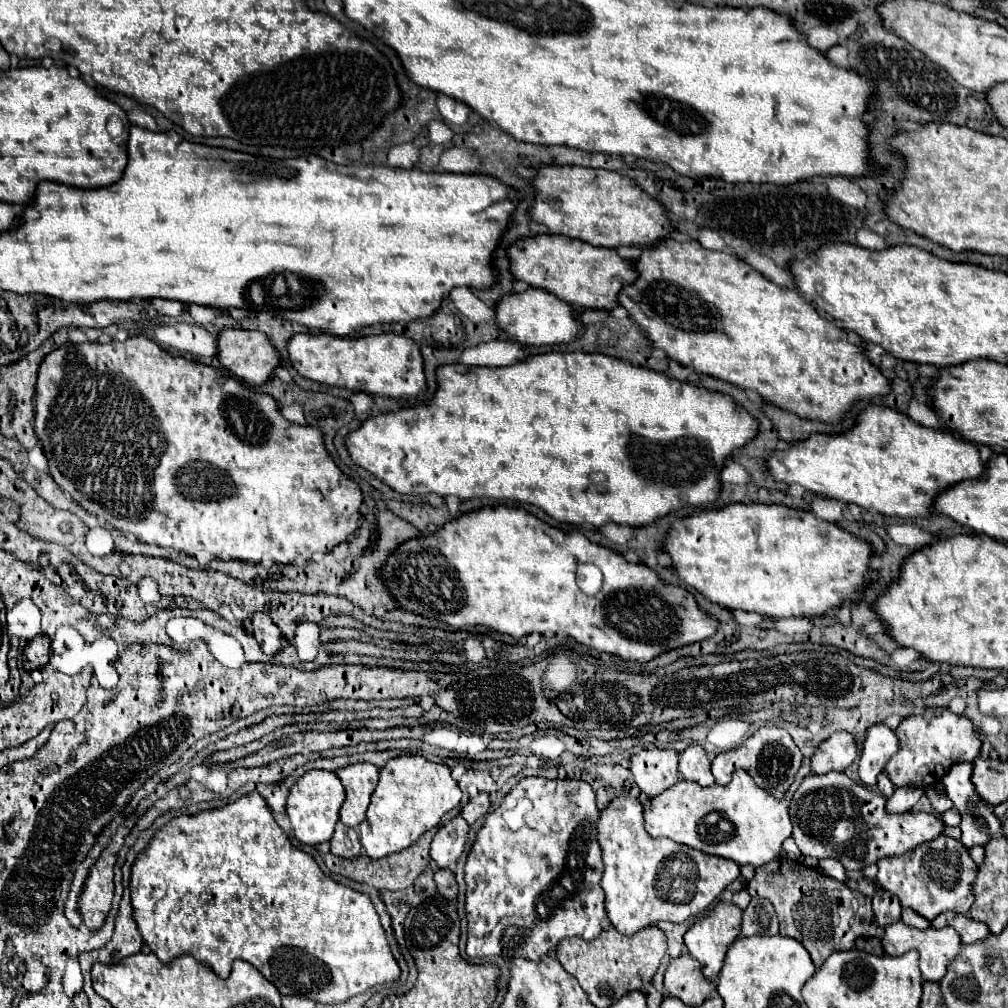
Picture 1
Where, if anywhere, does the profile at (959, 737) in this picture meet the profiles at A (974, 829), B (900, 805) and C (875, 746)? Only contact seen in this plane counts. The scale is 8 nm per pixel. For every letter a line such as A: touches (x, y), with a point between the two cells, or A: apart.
A: touches (953, 765)
B: touches (912, 785)
C: touches (897, 751)

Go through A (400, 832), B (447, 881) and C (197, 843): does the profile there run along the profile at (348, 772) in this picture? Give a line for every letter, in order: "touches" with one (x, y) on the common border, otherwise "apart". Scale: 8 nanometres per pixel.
A: touches (370, 799)
B: apart
C: apart

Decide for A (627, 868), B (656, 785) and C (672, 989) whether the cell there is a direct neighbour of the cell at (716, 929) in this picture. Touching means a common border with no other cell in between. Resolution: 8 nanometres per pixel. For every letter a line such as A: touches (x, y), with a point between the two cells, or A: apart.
A: touches (707, 909)
B: apart
C: touches (700, 968)

